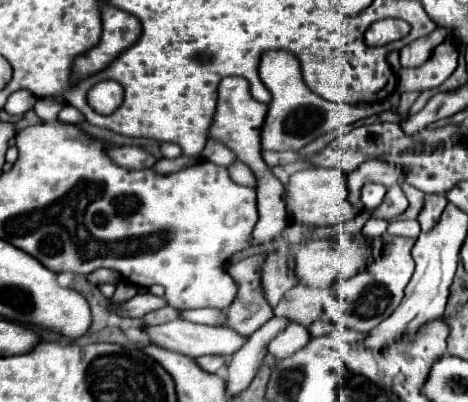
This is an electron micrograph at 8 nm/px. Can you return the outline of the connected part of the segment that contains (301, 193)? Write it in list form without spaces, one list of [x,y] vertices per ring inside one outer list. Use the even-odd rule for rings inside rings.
[[[315,167],[296,172],[290,177],[285,190],[288,215],[296,221],[304,221],[306,225],[336,225],[352,219],[354,215],[352,207],[346,201],[346,175],[338,169]],[[322,191],[324,191],[324,199],[314,199],[320,197],[318,193]]]

